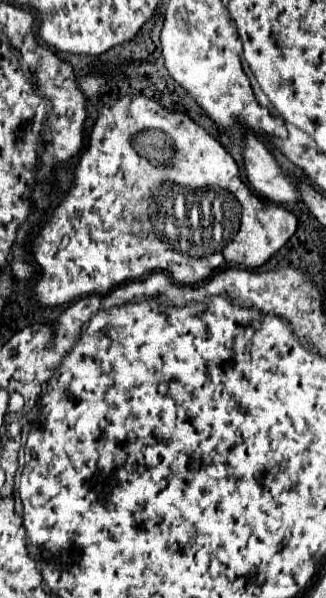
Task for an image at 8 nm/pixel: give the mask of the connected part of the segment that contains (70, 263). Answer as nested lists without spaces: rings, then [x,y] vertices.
[[[123,96],[115,102],[105,104],[103,110],[99,112],[99,118],[97,118],[93,130],[89,134],[87,148],[81,154],[81,160],[75,168],[75,184],[73,184],[71,192],[67,194],[67,198],[53,210],[49,222],[39,232],[39,236],[33,244],[35,262],[39,264],[39,280],[37,280],[33,290],[35,290],[35,298],[37,298],[39,304],[59,306],[59,304],[71,302],[77,296],[85,296],[85,294],[109,294],[111,288],[123,284],[125,280],[137,280],[137,278],[151,274],[151,272],[157,272],[157,270],[169,272],[181,284],[195,284],[203,278],[209,278],[217,270],[221,270],[223,262],[225,262],[225,266],[259,268],[281,246],[285,246],[285,242],[295,234],[295,230],[297,230],[297,218],[279,204],[273,204],[273,202],[265,204],[265,198],[255,194],[241,180],[239,166],[235,164],[231,154],[211,134],[207,134],[199,124],[195,124],[187,114],[167,112],[161,104],[157,104],[155,100],[149,100],[145,96]]]

